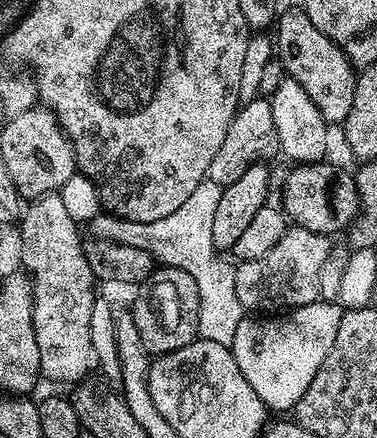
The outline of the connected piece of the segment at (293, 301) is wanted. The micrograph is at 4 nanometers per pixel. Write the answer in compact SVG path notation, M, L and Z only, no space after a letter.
M290 227L280 243L268 251L268 255L260 255L260 259L238 261L236 295L243 310L258 315L274 315L319 300L323 296L322 272L330 261L330 241L331 238L325 233Z

